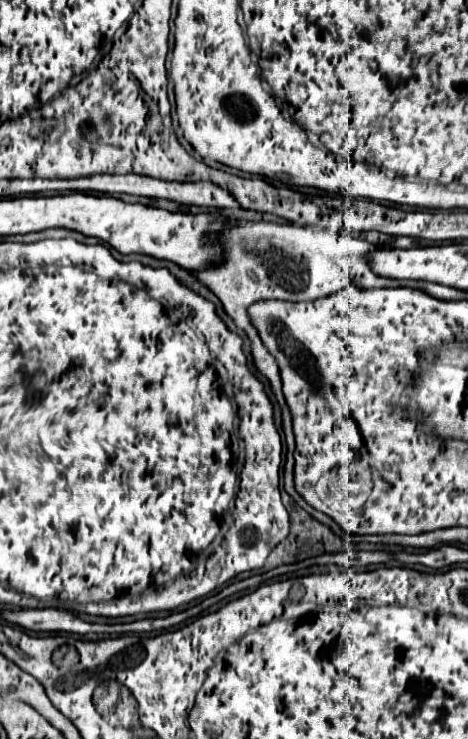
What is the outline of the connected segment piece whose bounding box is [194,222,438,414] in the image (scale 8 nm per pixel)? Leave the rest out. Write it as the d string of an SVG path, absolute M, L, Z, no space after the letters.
M248 222L246 226L242 226L242 230L234 230L234 234L230 234L230 254L234 254L234 262L230 262L230 266L222 266L222 270L206 270L206 272L194 272L196 274L196 278L200 280L200 282L204 282L220 300L222 300L222 304L224 304L224 310L226 310L226 314L228 316L232 316L232 320L236 322L236 326L238 328L242 328L248 336L250 336L250 340L252 340L252 356L254 356L254 362L256 362L256 366L258 366L258 370L270 380L270 384L272 384L272 390L274 390L274 394L276 394L276 400L278 400L278 404L282 406L282 414L288 410L288 404L284 402L284 394L282 394L282 378L280 378L280 368L278 368L278 364L274 362L274 358L272 358L272 354L268 352L268 348L266 346L262 346L262 342L260 342L260 336L258 336L258 330L254 328L254 324L252 324L252 320L250 320L250 314L248 314L248 308L254 304L254 302L260 302L260 300L302 300L302 302L308 302L308 300L318 300L318 298L326 298L326 296L332 296L332 294L336 294L336 292L340 292L342 288L346 288L348 284L354 284L356 288L362 288L362 290L366 290L366 288L396 288L396 286L412 286L412 288L422 288L424 292L428 292L430 296L434 296L436 298L436 294L438 294L438 288L434 286L434 284L428 284L428 282L418 282L418 280L414 280L414 282L408 282L408 280L390 280L390 278L380 278L380 276L374 276L372 272L370 272L370 268L366 266L366 258L364 258L364 254L362 252L356 252L356 244L368 244L366 240L358 240L358 238L354 238L354 236L342 236L342 234L322 234L322 236L312 236L312 240L308 242L308 238L306 238L306 244L304 244L304 230L308 230L308 226L306 228L302 228L302 226L288 226L288 224L272 224L272 222Z

